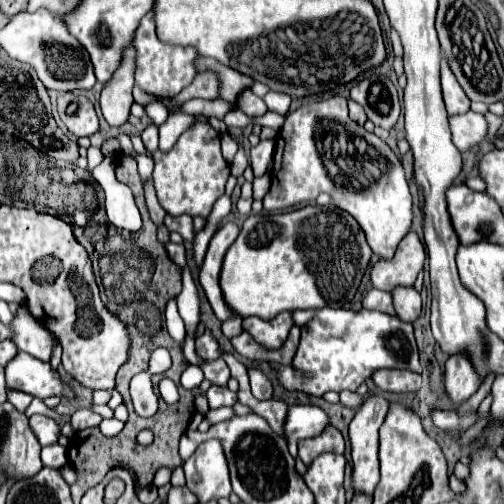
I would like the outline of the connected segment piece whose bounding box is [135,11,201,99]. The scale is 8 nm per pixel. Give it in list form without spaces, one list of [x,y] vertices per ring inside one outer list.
[[[155,11],[147,13],[141,19],[141,25],[135,33],[135,49],[137,49],[137,71],[135,71],[135,85],[139,85],[145,93],[155,95],[159,99],[171,99],[179,95],[195,77],[197,65],[195,61],[201,57],[193,47],[175,47],[167,45],[157,37],[155,31]]]

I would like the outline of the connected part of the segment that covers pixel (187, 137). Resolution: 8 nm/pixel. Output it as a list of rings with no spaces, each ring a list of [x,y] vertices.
[[[193,123],[175,143],[169,153],[155,151],[155,171],[153,181],[161,207],[169,215],[191,215],[191,217],[209,217],[213,203],[225,193],[225,183],[231,173],[229,163],[221,155],[221,135],[207,123]]]

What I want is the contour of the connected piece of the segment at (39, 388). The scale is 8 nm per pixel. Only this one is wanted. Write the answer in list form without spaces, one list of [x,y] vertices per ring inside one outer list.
[[[17,353],[13,361],[5,367],[7,387],[29,393],[37,399],[61,397],[67,401],[75,401],[77,395],[69,383],[61,379],[61,375],[45,361],[31,357],[29,353]]]

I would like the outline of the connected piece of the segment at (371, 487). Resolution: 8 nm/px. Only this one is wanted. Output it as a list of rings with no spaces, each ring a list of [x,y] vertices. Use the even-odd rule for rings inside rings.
[[[369,397],[359,411],[355,413],[353,421],[349,423],[349,441],[351,441],[351,455],[353,455],[353,491],[357,495],[373,495],[379,483],[379,461],[377,461],[377,447],[379,447],[379,427],[383,425],[389,413],[389,403],[383,397]]]

